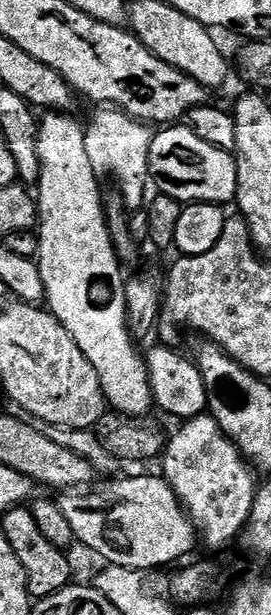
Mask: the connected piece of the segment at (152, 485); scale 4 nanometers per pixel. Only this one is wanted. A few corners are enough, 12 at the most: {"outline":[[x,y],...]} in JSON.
{"outline":[[161,475],[57,497],[79,545],[137,572],[200,536]]}

